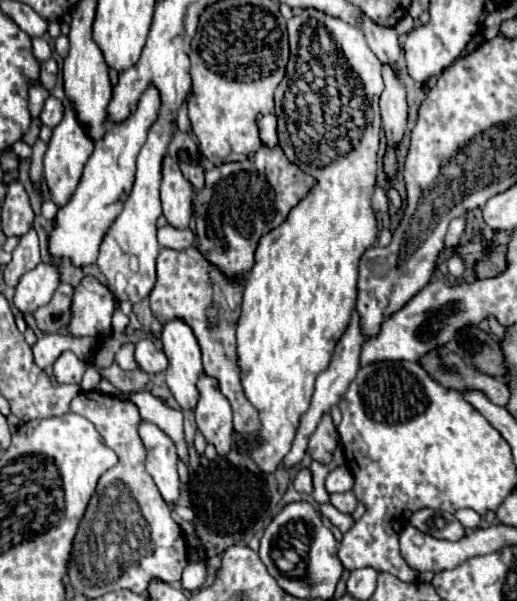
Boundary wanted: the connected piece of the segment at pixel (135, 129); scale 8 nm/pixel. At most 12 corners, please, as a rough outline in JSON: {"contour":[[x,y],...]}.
{"contour":[[148,88],[106,126],[48,232],[52,258],[94,264],[158,116]]}

